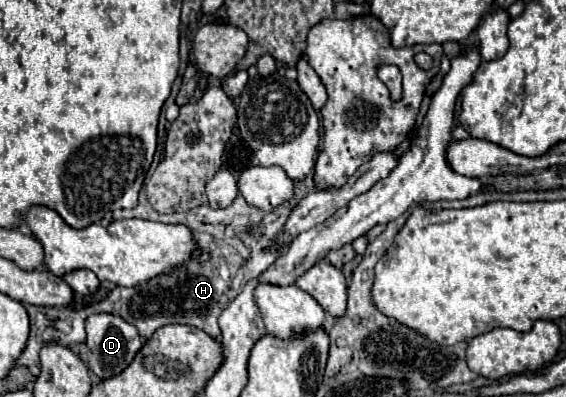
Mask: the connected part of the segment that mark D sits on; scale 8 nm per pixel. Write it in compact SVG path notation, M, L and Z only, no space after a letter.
M93 313L93 315L87 317L85 327L87 327L87 341L85 341L85 345L91 349L91 353L87 353L89 369L99 379L107 379L107 377L113 377L113 375L121 373L133 361L135 353L143 347L143 341L141 341L141 335L139 335L137 327L133 327L131 323L125 323L125 319L121 319L119 315Z

